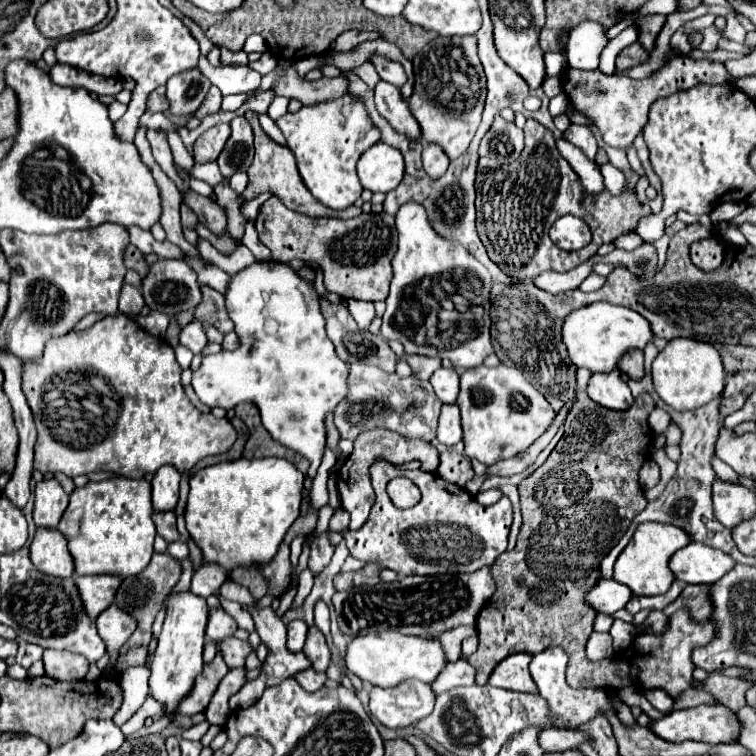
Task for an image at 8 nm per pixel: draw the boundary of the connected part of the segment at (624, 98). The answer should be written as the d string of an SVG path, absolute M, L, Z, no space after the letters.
M682 55L682 57L670 59L662 71L658 71L656 75L644 81L634 81L628 77L618 77L618 75L608 77L608 75L602 75L598 69L596 71L566 71L564 93L580 113L594 119L594 125L602 131L604 141L608 145L626 149L628 145L632 145L636 135L646 125L650 105L656 99L686 91L698 83L726 83L726 81L730 83L734 79L728 75L722 63L716 63L710 59L696 61Z

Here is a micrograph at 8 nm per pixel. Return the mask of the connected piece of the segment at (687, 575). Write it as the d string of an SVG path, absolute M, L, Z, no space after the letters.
M690 543L684 549L676 551L670 559L670 569L676 579L694 585L710 585L724 577L736 561L714 547L704 543Z

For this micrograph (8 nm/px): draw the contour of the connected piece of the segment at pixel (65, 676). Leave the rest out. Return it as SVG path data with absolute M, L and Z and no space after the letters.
M46 649L42 661L44 661L46 675L52 679L74 681L74 679L84 679L88 673L88 659L78 653Z

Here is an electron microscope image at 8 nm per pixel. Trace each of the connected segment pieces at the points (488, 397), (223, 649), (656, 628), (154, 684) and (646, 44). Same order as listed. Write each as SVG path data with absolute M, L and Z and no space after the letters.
M484 365L468 369L460 377L460 395L456 405L462 415L464 453L484 465L514 457L528 449L556 419L550 403L524 379L516 367L498 365L488 369Z
M228 637L228 639L218 641L216 649L224 657L224 661L226 661L226 665L230 669L242 667L244 661L246 661L246 657L248 657L248 653L252 651L252 647L248 645L248 641L240 641L236 637Z
M650 611L640 629L648 633L664 633L668 629L668 619L664 619L662 611Z
M178 593L168 597L168 611L158 637L158 647L150 661L150 695L164 705L164 715L174 715L180 701L192 691L194 679L202 673L202 649L204 649L204 627L208 621L208 605L204 597L188 593Z
M648 15L648 17L642 17L636 21L636 25L640 27L640 37L638 41L642 43L642 47L646 51L652 51L654 49L654 43L656 43L656 37L658 33L662 31L666 23L666 17L664 15Z

